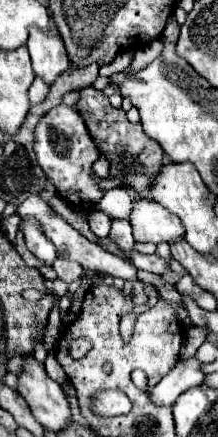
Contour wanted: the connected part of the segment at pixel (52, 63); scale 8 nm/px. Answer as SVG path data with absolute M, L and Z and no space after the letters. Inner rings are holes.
M53 24L47 32L39 28L29 28L29 42L27 42L33 70L37 76L41 76L47 84L53 84L63 70L69 66L69 58L65 52L65 44L57 32L57 26Z

